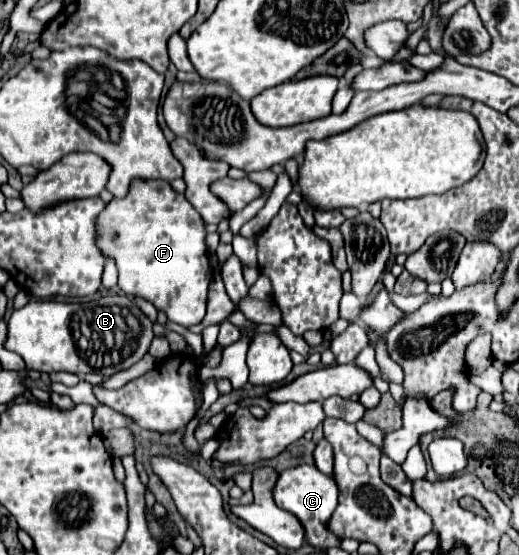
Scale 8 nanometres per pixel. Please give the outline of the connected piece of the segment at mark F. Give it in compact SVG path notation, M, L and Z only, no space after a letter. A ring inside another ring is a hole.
M138 180L132 182L126 198L114 198L98 216L98 246L104 256L112 256L118 266L118 286L130 296L150 300L158 310L164 310L168 320L184 328L200 324L206 316L206 298L210 284L210 262L206 248L206 230L200 214L186 202L184 194L170 188L168 182Z

